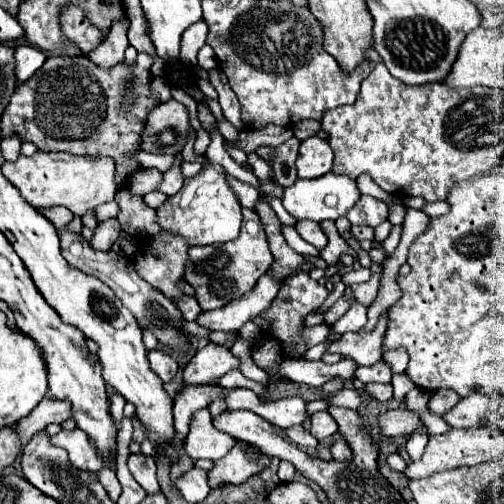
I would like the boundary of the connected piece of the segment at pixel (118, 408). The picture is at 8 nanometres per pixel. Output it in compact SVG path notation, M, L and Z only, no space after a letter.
M114 392L114 396L112 396L112 414L114 414L114 422L118 422L118 430L122 428L122 408L124 408L124 404L126 404L126 400L118 394L118 392Z

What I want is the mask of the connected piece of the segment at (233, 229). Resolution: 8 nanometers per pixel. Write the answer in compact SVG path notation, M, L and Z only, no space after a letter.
M206 164L200 174L184 180L184 186L178 194L166 198L164 204L156 208L156 222L164 232L178 234L186 238L190 246L206 246L214 242L228 242L238 238L242 226L240 202L228 188L224 180L224 168L220 164Z

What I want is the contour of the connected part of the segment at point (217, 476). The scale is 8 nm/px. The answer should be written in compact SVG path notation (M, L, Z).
M238 442L224 458L214 462L214 468L208 470L210 490L218 488L220 484L242 484L246 482L248 476L258 474L262 468L270 464L270 458L264 454L260 454L250 462L244 452L244 446L246 442Z

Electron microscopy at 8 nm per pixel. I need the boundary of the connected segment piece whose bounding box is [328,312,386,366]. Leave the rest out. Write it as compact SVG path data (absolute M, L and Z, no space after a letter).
M386 312L380 314L372 332L342 334L342 338L334 342L328 352L340 352L342 356L350 356L360 366L372 366L382 358L382 334L386 334Z

